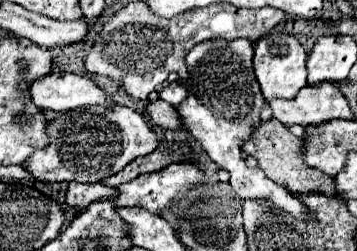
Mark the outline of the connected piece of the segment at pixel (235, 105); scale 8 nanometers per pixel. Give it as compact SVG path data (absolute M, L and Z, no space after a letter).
M214 39L194 45L190 51L192 53L186 55L188 79L184 81L188 97L176 107L184 129L202 145L202 149L216 165L230 173L230 185L234 187L238 197L268 199L290 215L306 219L308 211L296 197L288 195L282 185L270 181L260 169L250 169L242 159L240 145L242 141L246 141L246 137L250 137L254 125L258 125L260 113L266 105L252 69L254 43L248 39Z

